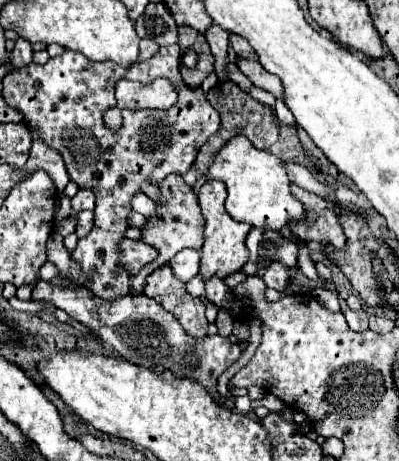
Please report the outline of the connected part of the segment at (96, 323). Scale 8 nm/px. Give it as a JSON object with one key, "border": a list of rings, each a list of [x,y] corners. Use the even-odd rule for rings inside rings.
{"border":[[[38,281],[34,285],[32,299],[44,299],[54,303],[58,309],[64,309],[76,321],[88,325],[96,337],[100,337],[102,343],[120,357],[128,357],[138,365],[160,365],[172,371],[176,377],[202,385],[214,401],[220,399],[216,391],[216,379],[242,355],[240,347],[222,335],[194,339],[178,325],[172,313],[164,311],[162,305],[144,295],[128,295],[120,301],[100,301],[100,297],[92,297],[88,289],[52,289],[52,285],[46,281]]]}

